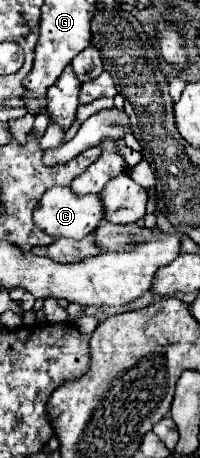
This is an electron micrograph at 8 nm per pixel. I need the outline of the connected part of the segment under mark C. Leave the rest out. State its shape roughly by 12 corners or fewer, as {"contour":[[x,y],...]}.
{"contour":[[52,187],[34,211],[54,237],[84,239],[104,221],[100,195]]}

